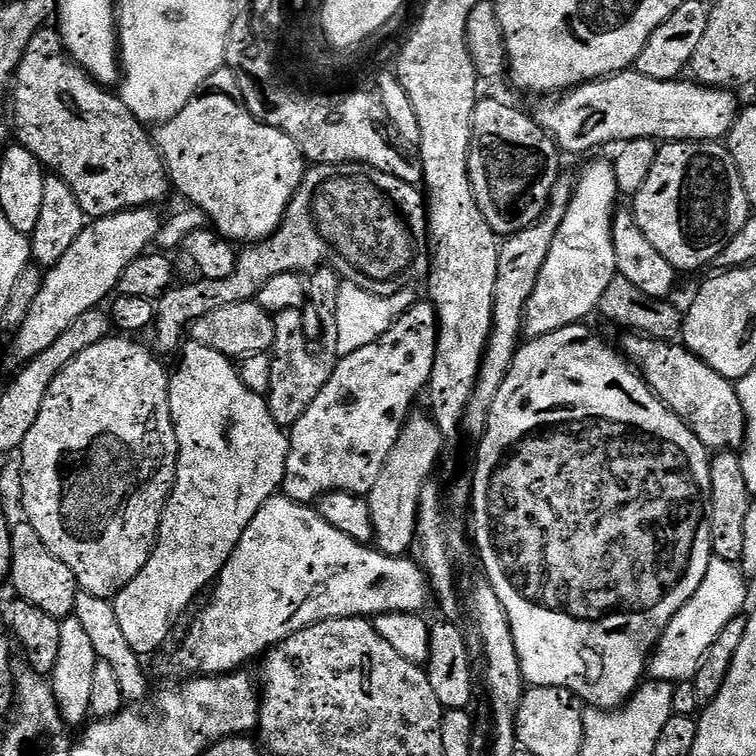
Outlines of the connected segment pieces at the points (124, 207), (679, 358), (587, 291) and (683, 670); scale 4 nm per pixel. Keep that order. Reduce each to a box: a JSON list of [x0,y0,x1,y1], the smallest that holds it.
[[10,26,170,221],[622,334,746,450],[523,159,621,337],[648,558,749,685]]

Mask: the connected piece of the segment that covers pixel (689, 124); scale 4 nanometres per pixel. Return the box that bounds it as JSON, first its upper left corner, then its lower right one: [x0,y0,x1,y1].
[534,70,738,153]

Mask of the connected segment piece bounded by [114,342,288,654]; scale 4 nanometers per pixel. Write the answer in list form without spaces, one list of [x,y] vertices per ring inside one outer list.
[[[185,343],[179,349],[180,365],[168,378],[170,414],[176,427],[179,458],[176,459],[176,481],[160,519],[160,533],[146,566],[123,588],[114,601],[118,622],[126,634],[126,642],[134,651],[156,652],[168,640],[180,615],[192,599],[219,577],[220,571],[234,554],[246,526],[254,522],[254,514],[281,491],[288,457],[288,436],[268,409],[265,397],[254,394],[244,385],[237,365],[229,357],[208,346]]]

